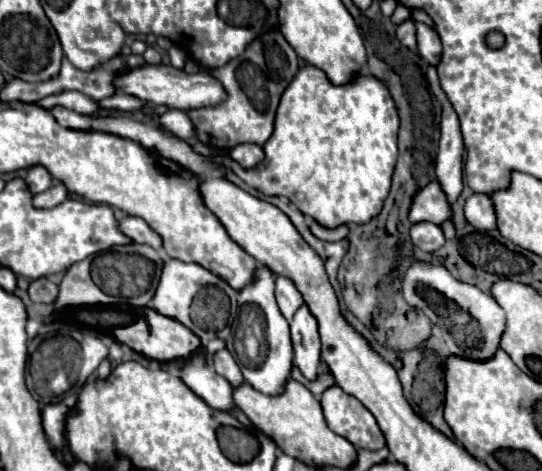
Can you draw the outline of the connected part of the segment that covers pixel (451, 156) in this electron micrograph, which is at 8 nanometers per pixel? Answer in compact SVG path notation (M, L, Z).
M435 66L427 67L427 80L434 96L442 102L442 138L440 138L440 150L436 156L436 176L438 182L448 196L448 202L454 204L456 198L462 192L462 134L458 116L448 102L446 94L440 90L440 82Z

